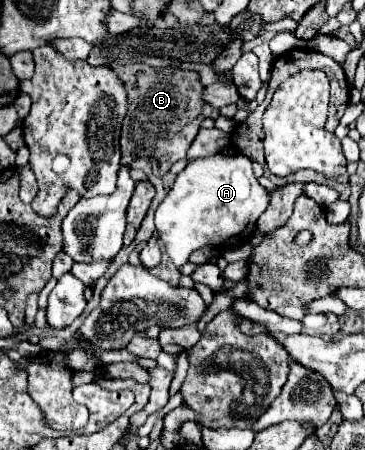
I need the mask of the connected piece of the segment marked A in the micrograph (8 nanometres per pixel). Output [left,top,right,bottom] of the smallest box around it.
[155,153,267,269]

